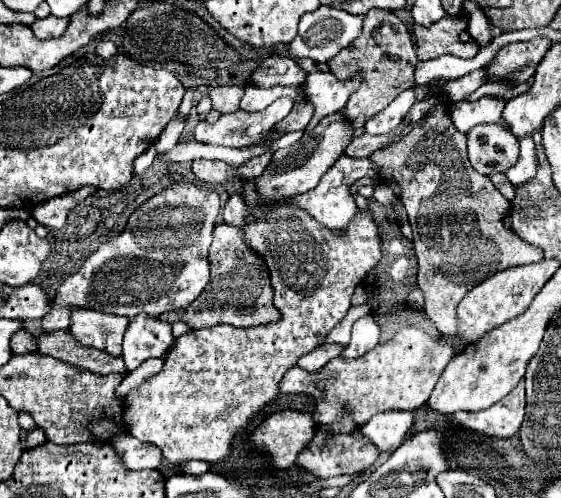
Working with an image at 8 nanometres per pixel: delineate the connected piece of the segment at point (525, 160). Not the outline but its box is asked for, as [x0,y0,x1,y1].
[505,137,537,185]

